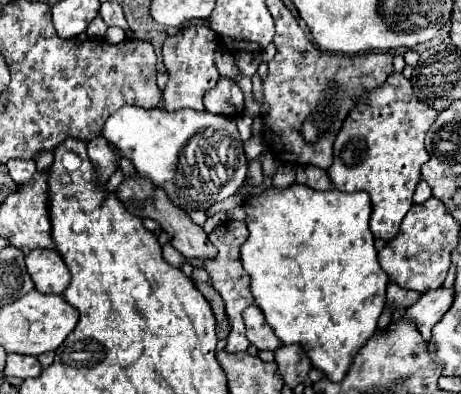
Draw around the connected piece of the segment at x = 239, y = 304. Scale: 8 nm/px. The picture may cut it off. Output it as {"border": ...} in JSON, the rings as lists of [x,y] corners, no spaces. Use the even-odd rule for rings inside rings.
{"border":[[[226,221],[220,227],[216,227],[208,239],[214,243],[214,247],[218,249],[218,255],[214,259],[188,259],[188,263],[192,267],[202,267],[208,271],[210,279],[212,279],[212,287],[222,295],[224,303],[226,303],[226,315],[230,321],[230,335],[228,335],[228,345],[226,351],[228,353],[238,353],[248,349],[248,339],[246,339],[246,329],[242,323],[242,311],[254,303],[254,297],[250,293],[250,277],[244,271],[242,263],[240,263],[240,243],[246,241],[246,223],[244,221]]]}

